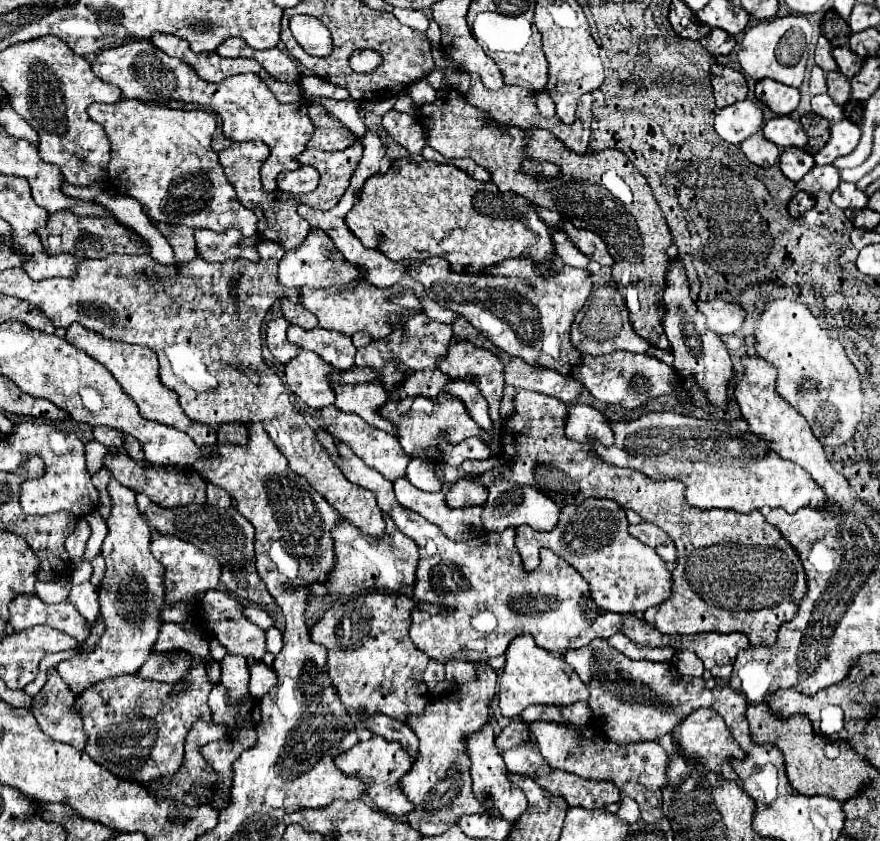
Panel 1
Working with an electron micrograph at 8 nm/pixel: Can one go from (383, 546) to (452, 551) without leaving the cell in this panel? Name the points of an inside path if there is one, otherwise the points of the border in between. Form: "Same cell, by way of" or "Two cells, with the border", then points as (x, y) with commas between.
Two cells, with the border (391, 518), (395, 526), (405, 536), (414, 540), (418, 546), (419, 561), (416, 569), (416, 582), (413, 587)

